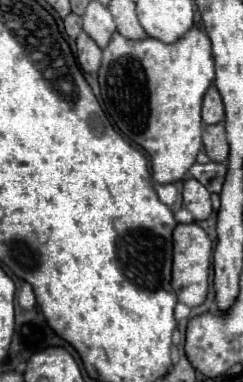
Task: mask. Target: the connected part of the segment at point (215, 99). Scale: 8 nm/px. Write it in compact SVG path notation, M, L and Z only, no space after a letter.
M214 86L208 88L204 96L204 106L202 106L202 120L204 124L218 124L224 122L224 104Z

